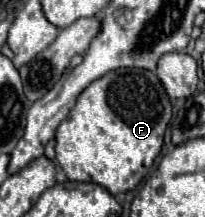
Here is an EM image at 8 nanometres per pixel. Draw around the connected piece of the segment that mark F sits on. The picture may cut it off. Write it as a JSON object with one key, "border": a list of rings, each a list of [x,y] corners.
{"border":[[[115,69],[93,81],[77,99],[69,117],[57,129],[57,163],[71,181],[91,181],[105,187],[111,195],[135,189],[147,175],[155,157],[161,153],[165,129],[171,121],[171,101],[159,77],[145,69]]]}

